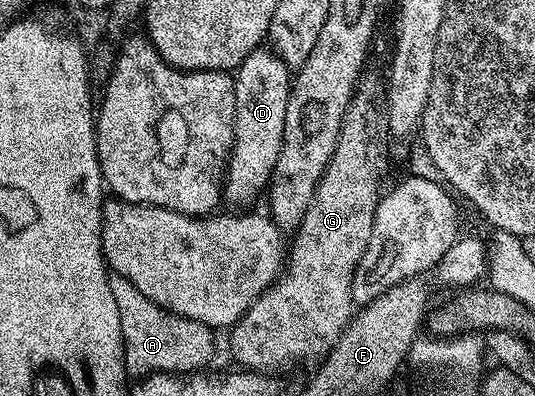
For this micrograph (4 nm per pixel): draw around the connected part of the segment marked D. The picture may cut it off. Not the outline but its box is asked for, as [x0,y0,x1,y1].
[221,47,293,205]

